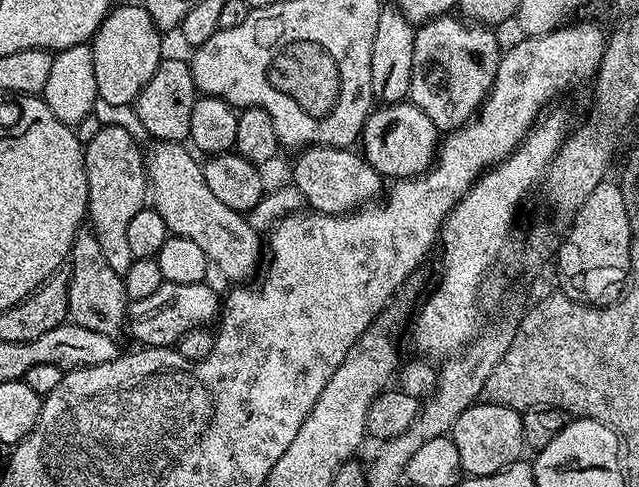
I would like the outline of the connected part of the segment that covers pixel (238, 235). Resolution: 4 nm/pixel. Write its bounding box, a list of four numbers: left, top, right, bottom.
[146,142,264,282]

